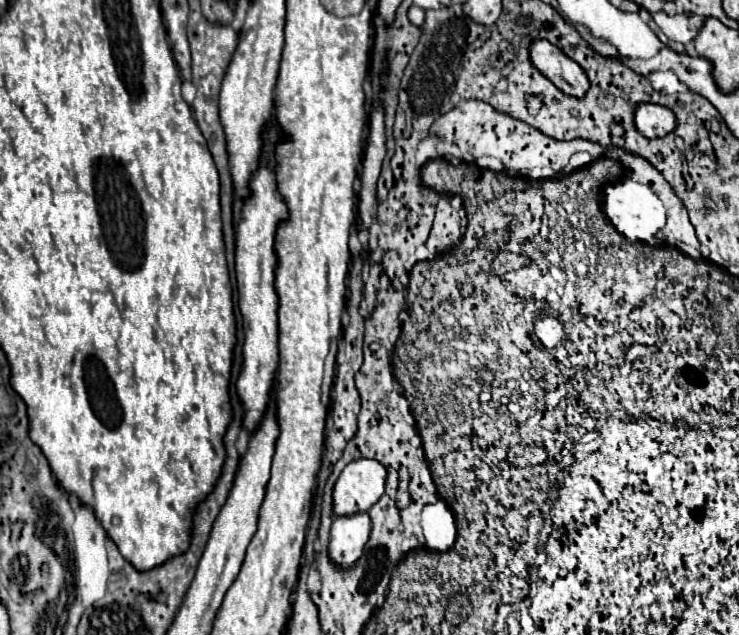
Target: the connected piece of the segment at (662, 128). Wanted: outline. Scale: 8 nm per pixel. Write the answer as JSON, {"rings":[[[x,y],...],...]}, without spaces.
{"rings":[[[639,104],[633,114],[635,128],[647,138],[659,138],[675,130],[675,116],[661,104]]]}

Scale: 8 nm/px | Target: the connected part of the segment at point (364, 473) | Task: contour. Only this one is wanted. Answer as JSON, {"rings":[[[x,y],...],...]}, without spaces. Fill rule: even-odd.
{"rings":[[[357,458],[349,462],[333,490],[333,514],[367,512],[385,492],[387,470],[373,458]]]}

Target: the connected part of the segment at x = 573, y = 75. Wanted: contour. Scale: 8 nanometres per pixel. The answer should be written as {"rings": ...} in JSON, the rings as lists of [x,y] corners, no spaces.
{"rings":[[[533,40],[529,44],[529,58],[531,64],[561,92],[569,96],[585,96],[589,90],[589,80],[583,68],[569,60],[569,56],[565,56],[549,40]]]}

